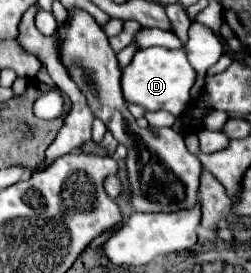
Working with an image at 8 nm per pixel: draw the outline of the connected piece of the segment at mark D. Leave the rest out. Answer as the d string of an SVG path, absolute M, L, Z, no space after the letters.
M144 48L138 50L128 66L122 68L122 94L126 102L138 104L150 112L166 110L174 116L182 116L182 112L190 106L190 88L196 80L196 70L190 66L186 52L166 50L166 48Z

